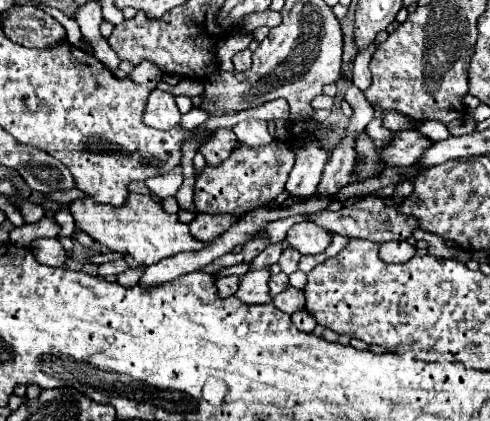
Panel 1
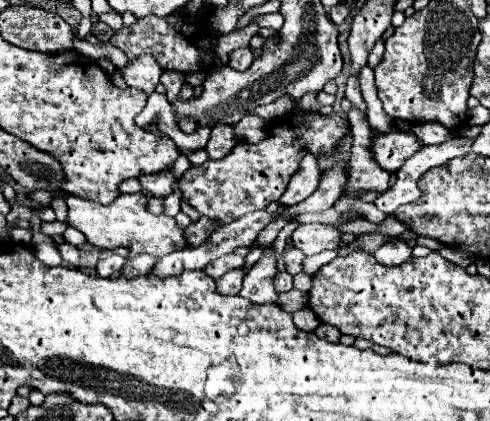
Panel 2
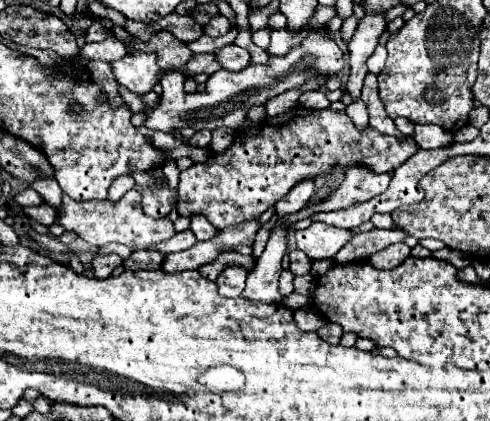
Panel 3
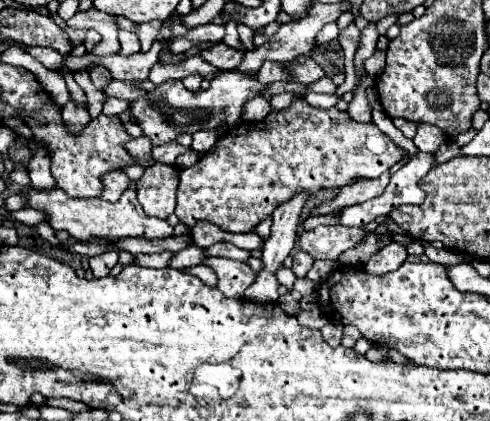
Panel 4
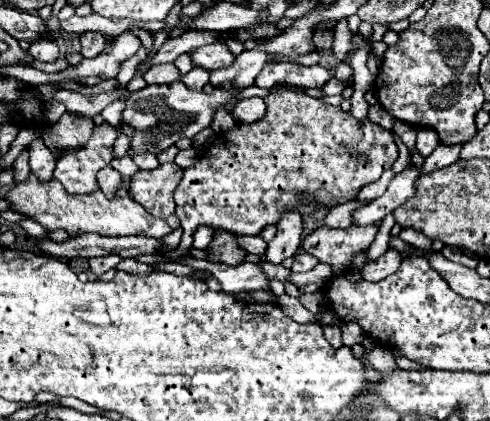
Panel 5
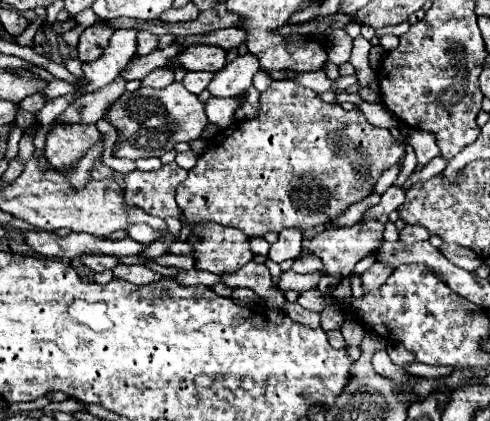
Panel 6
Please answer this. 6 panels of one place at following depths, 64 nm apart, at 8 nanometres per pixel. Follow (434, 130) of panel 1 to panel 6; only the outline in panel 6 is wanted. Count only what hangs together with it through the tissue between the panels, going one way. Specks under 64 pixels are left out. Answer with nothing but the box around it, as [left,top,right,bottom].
[408,130,440,164]

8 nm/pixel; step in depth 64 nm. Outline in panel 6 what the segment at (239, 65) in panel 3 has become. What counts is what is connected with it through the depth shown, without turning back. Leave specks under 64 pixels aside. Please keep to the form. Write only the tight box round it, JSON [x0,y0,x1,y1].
[170,44,226,72]

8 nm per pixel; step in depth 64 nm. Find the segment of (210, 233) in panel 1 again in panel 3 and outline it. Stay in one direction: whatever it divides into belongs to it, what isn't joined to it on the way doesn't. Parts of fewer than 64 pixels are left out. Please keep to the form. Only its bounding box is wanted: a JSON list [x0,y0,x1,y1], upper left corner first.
[154,228,196,254]

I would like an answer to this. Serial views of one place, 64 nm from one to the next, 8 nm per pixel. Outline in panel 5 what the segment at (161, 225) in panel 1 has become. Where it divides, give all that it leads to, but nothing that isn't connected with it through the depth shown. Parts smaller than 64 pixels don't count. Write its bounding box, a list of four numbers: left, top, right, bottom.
[6,174,172,238]

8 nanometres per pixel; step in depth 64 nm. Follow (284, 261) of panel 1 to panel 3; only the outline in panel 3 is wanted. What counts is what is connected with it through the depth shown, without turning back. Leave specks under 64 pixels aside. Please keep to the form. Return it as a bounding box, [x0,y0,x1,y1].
[290,250,310,274]

